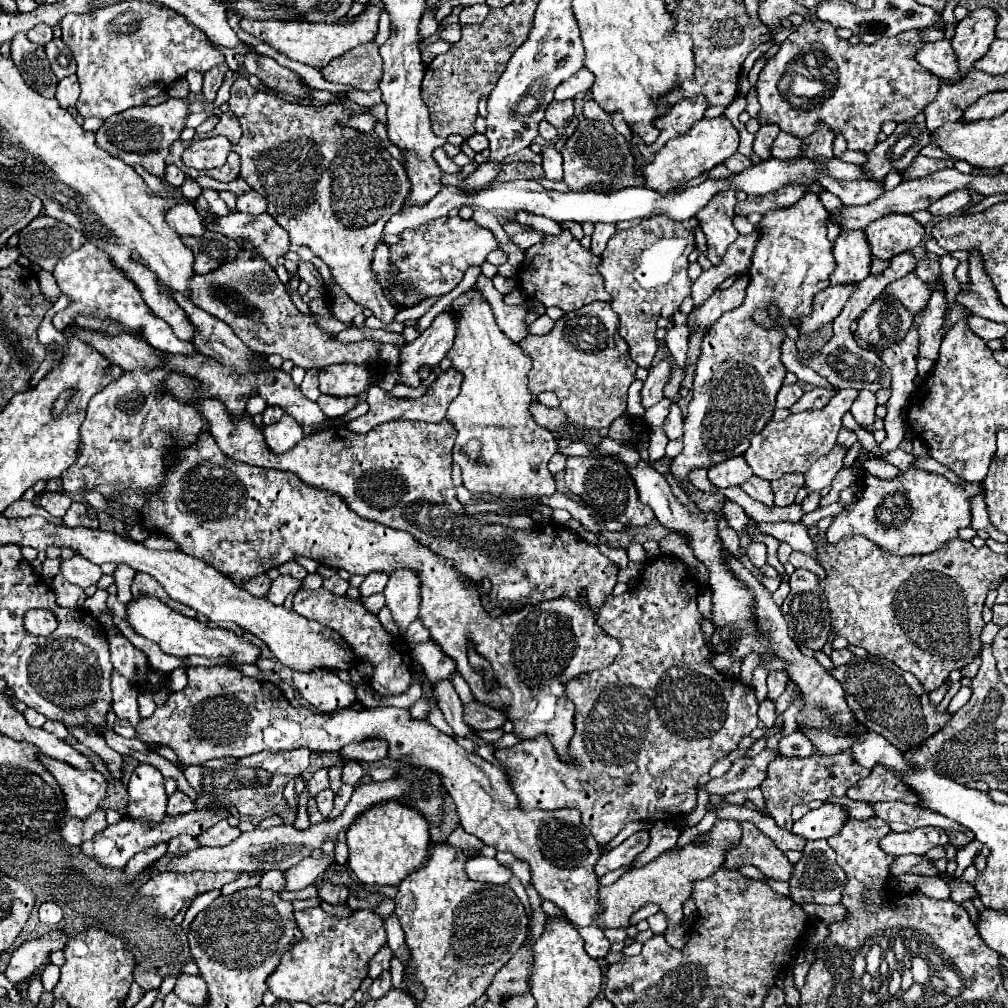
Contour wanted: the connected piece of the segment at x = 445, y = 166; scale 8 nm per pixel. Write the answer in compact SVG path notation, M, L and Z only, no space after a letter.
M443 148L433 150L433 158L435 158L435 162L441 166L441 170L443 170L443 172L447 172L447 174L457 174L457 172L461 170L459 166L455 166L455 164L453 164L453 160L445 154L445 150L443 150Z

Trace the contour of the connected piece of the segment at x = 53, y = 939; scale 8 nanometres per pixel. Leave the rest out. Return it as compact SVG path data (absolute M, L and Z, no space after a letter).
M53 930L35 940L23 942L17 950L13 950L9 966L5 970L5 978L13 984L25 980L35 968L39 968L47 956L55 950L63 950L67 944L67 932Z

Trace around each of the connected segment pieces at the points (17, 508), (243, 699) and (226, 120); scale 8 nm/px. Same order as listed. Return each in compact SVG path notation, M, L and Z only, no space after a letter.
M17 500L17 502L13 502L9 508L5 508L5 512L3 512L3 514L5 514L5 516L9 516L9 518L27 518L27 516L38 514L55 525L63 523L62 518L51 516L51 514L43 508L35 508L35 506L33 506L31 502L27 502L27 500Z
M217 664L209 670L205 668L187 668L187 688L181 692L169 694L167 702L157 708L149 718L143 718L137 726L137 736L141 742L157 742L171 746L179 760L185 766L191 764L205 764L211 758L243 758L251 756L261 750L281 752L281 750L293 750L293 748L309 748L319 752L331 752L341 750L349 742L361 742L365 738L385 738L389 742L389 756L393 760L399 760L403 756L411 758L411 764L419 764L425 768L433 768L443 776L443 784L453 798L457 812L459 812L459 824L479 840L483 840L487 846L493 846L497 850L507 850L513 856L529 862L531 866L531 882L535 890L541 894L543 900L551 900L557 904L565 916L577 924L577 926L591 926L593 916L601 912L597 906L597 876L593 872L593 866L599 858L599 844L591 836L589 828L581 824L581 816L577 810L521 810L517 808L517 796L511 786L507 784L505 774L489 762L485 762L481 756L465 752L453 738L431 726L429 722L413 720L409 710L405 708L363 708L363 710L351 710L343 708L337 710L331 718L327 714L311 712L309 708L295 708L287 702L283 692L273 682L261 682L255 678L245 676L241 670L233 668L231 664Z
M223 112L219 118L219 124L215 126L213 134L223 134L225 138L229 138L231 144L237 144L241 138L241 126L239 120L233 116L233 112Z

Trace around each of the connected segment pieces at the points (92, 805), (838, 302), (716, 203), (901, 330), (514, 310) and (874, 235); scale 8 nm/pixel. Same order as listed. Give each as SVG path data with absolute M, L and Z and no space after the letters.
M43 754L39 756L39 760L59 782L65 794L69 816L85 820L101 808L101 802L107 798L107 780L101 772L81 772L65 762L53 760Z
M843 284L843 286L829 286L823 292L819 292L813 300L813 310L809 316L801 320L799 334L801 332L815 332L823 324L831 322L839 316L841 308L849 302L849 296L857 290L857 284Z
M727 190L717 196L697 212L697 220L707 238L707 258L713 266L721 264L723 254L735 242L739 232L733 226L735 216L735 192Z
M877 298L859 318L859 326L855 330L855 338L869 344L869 350L881 352L881 348L889 348L889 344L897 344L903 340L905 332L909 332L913 316L893 298Z
M479 274L477 282L475 282L477 290L481 292L481 296L489 302L493 316L501 328L501 332L511 338L513 342L519 342L527 336L527 306L507 306L503 302L503 294L495 290L495 286L491 284L491 278Z
M903 214L883 216L869 224L865 232L871 254L881 260L891 260L901 252L911 252L925 236L925 228L913 216Z

